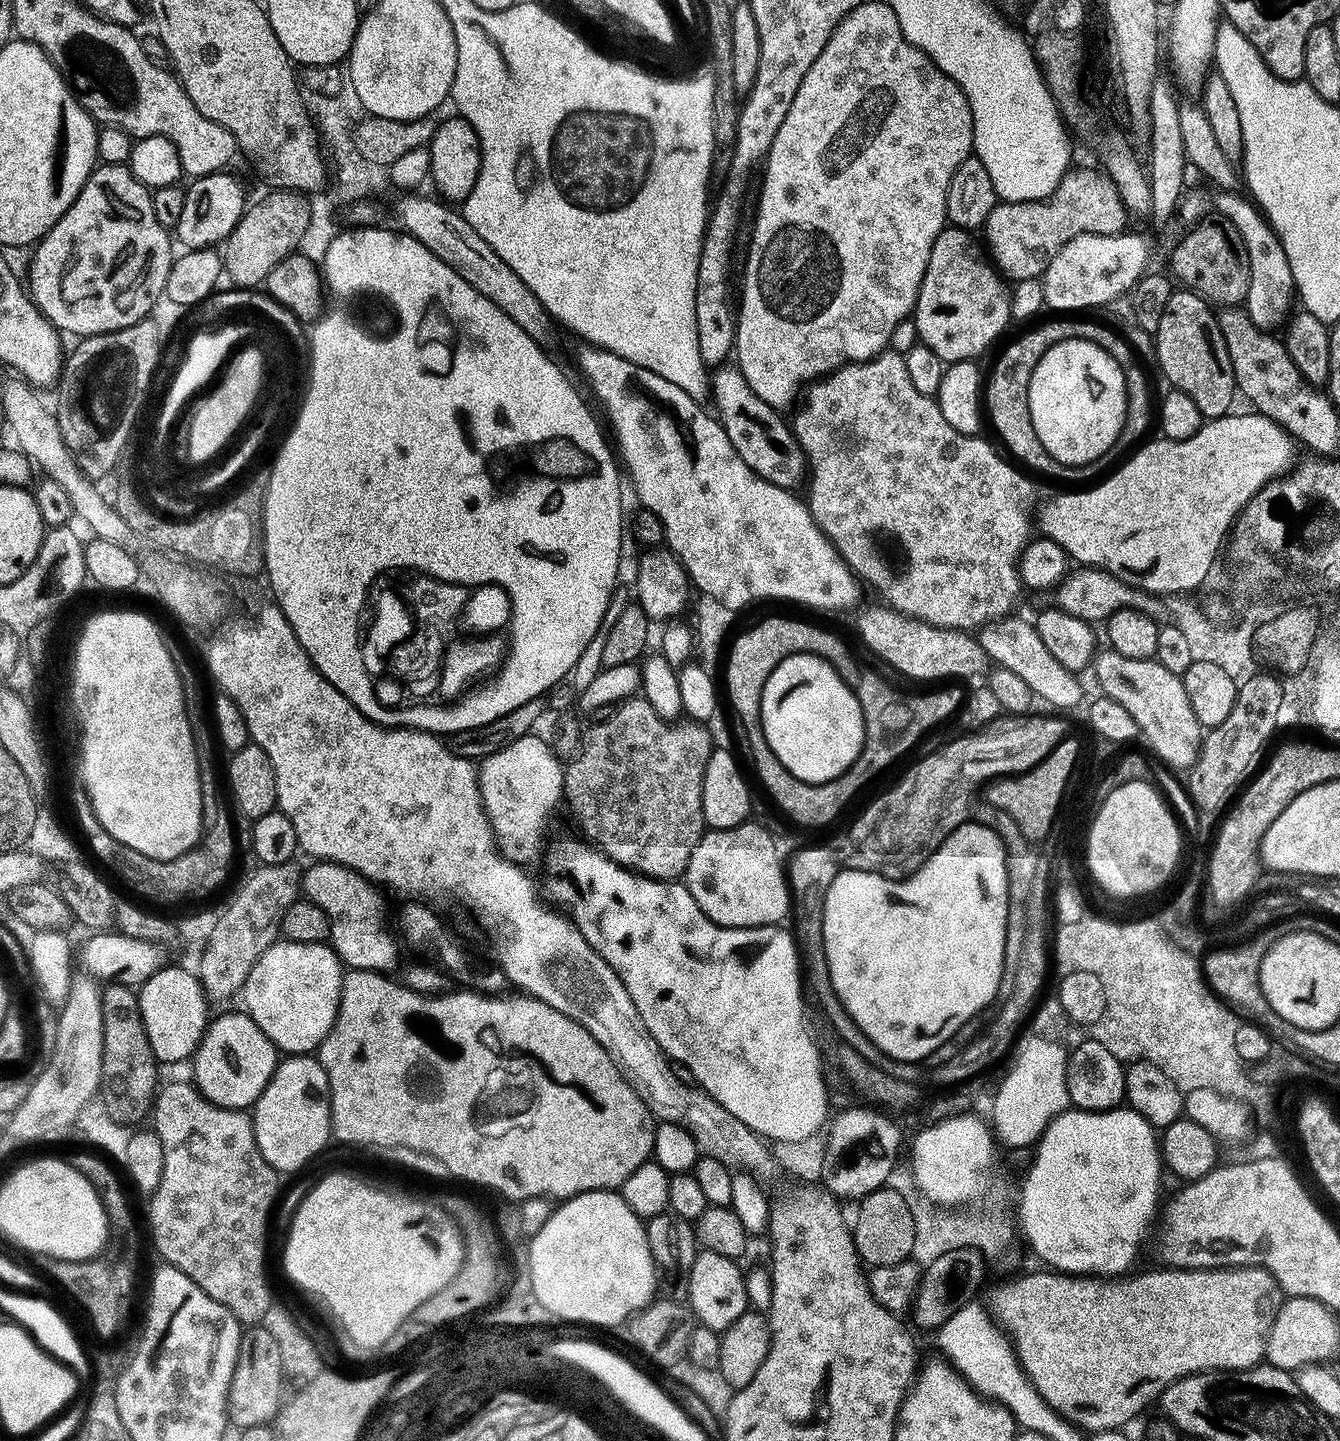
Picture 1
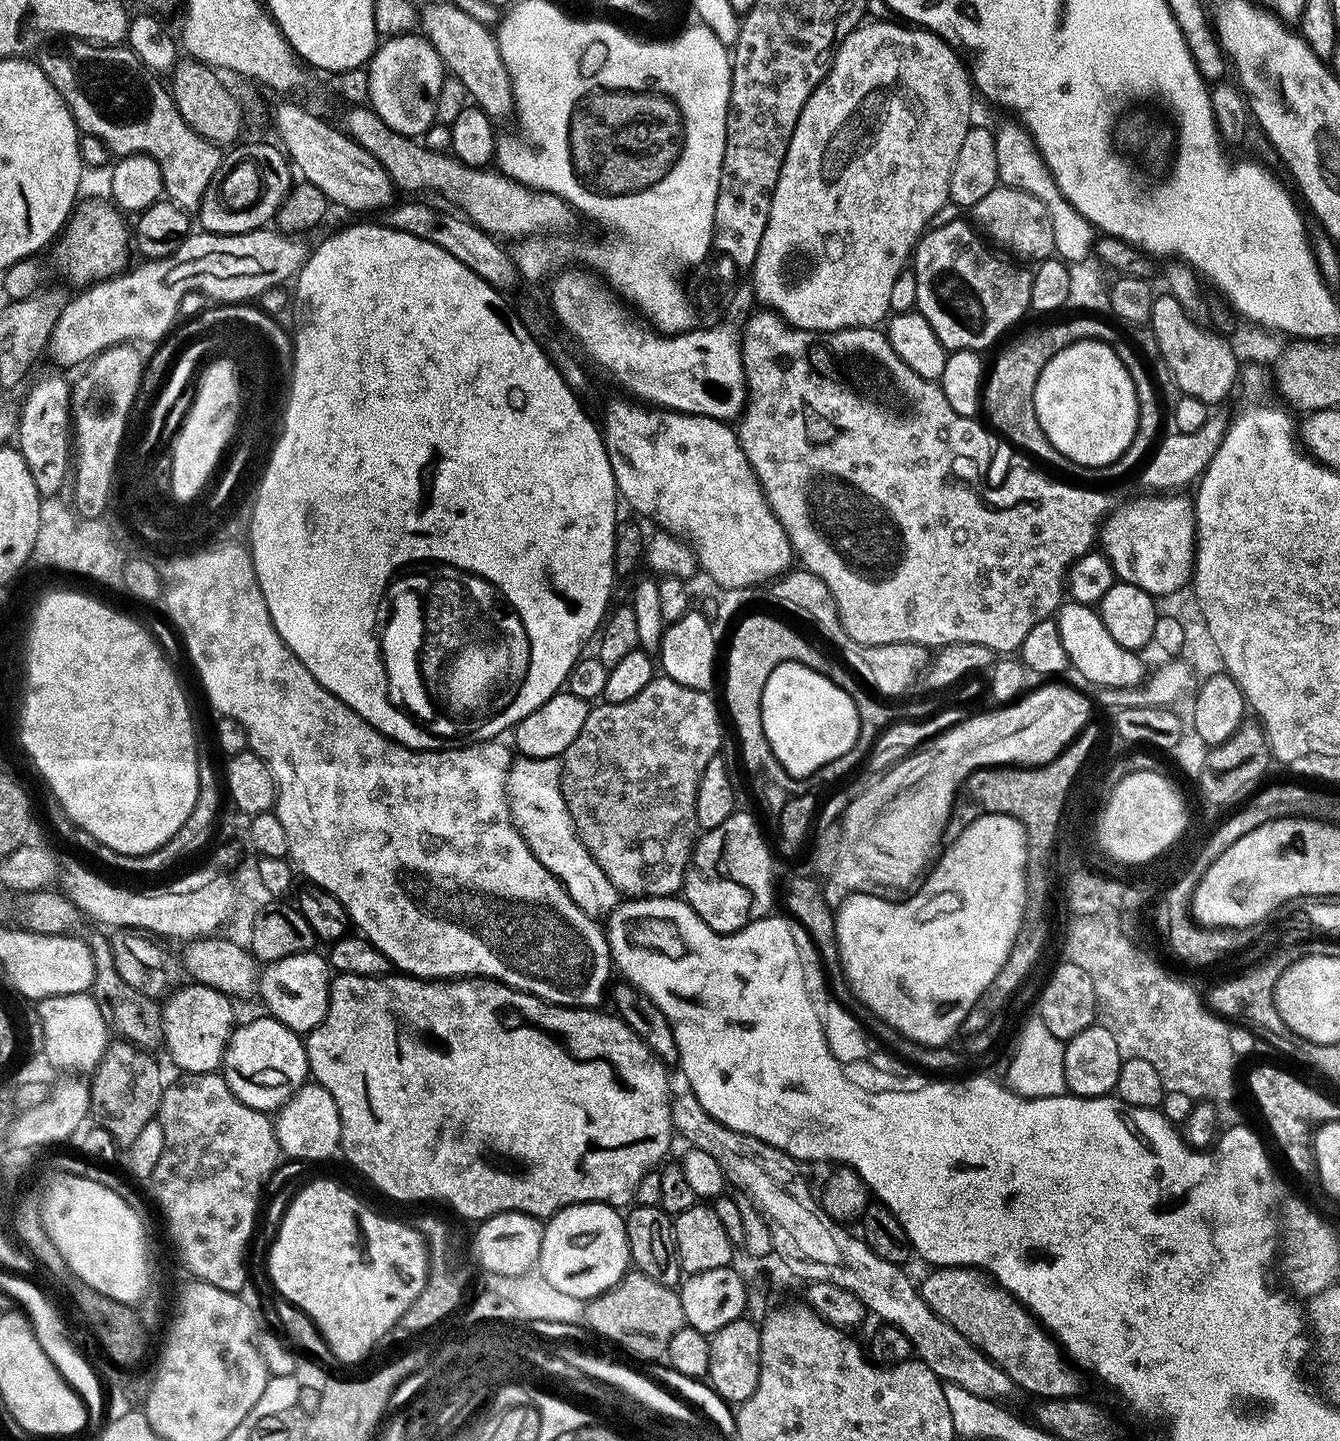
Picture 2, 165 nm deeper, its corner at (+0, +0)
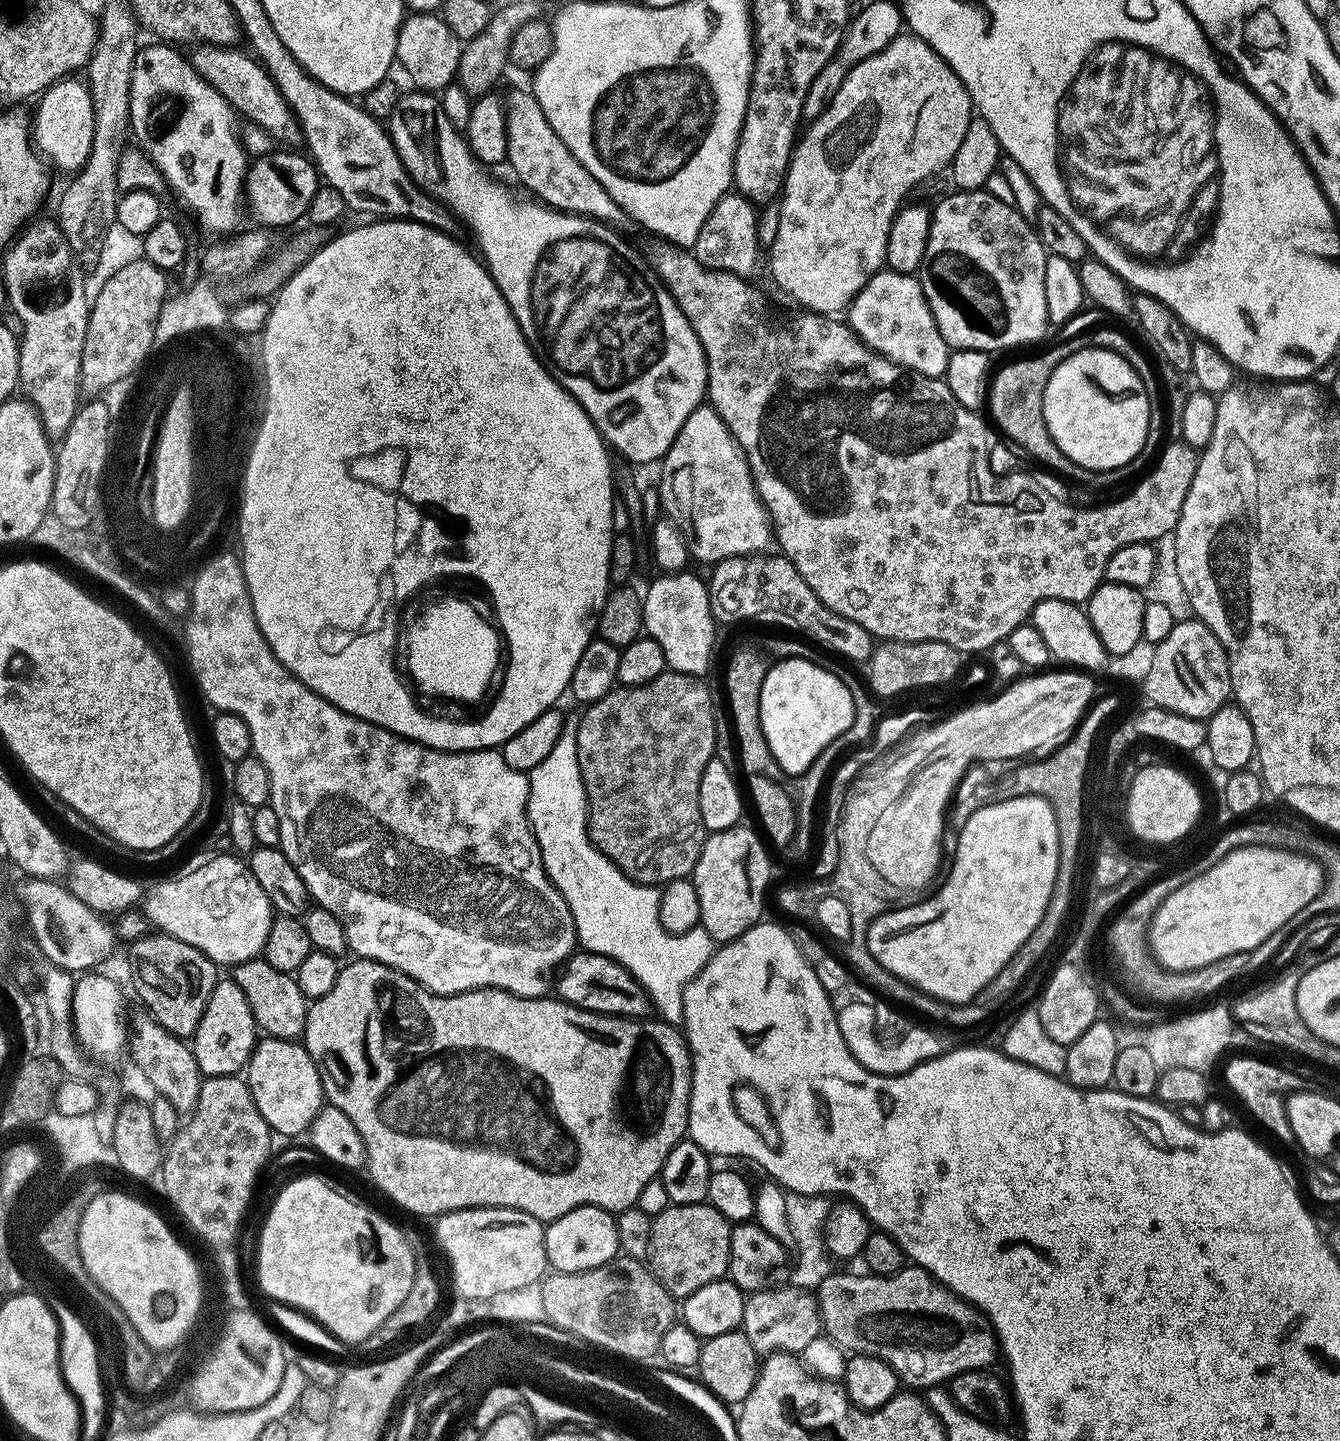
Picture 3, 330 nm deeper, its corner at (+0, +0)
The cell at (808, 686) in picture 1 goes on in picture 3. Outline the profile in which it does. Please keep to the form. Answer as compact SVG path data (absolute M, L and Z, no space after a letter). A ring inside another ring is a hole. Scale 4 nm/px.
M781 659L769 667L762 682L761 726L785 777L801 776L828 743L850 730L855 717L854 698L835 671L801 659Z

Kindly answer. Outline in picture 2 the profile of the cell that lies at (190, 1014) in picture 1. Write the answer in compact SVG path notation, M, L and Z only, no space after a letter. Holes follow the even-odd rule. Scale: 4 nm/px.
M185 983L163 1001L164 1040L168 1056L184 1074L216 1072L224 1063L224 1051L232 1037L233 1001L205 984Z

